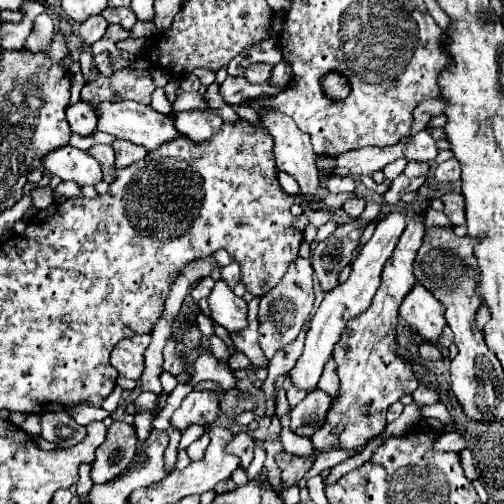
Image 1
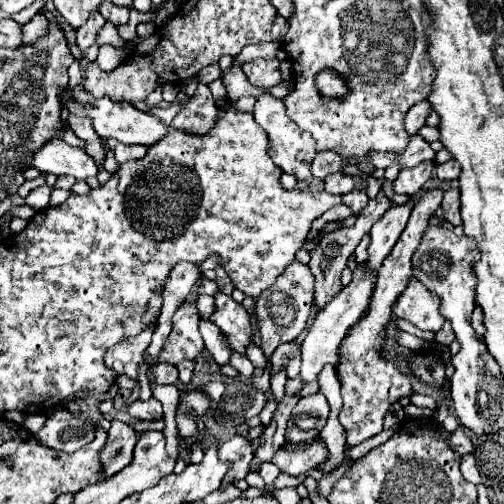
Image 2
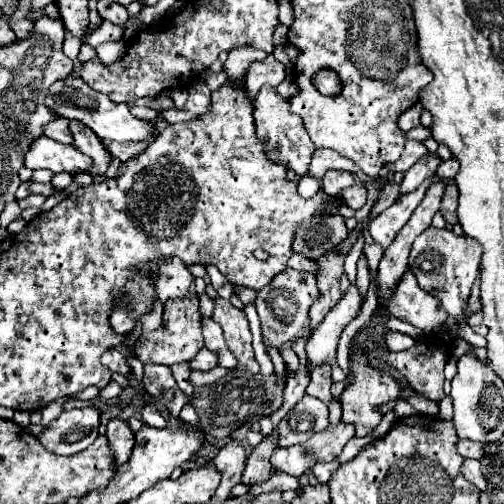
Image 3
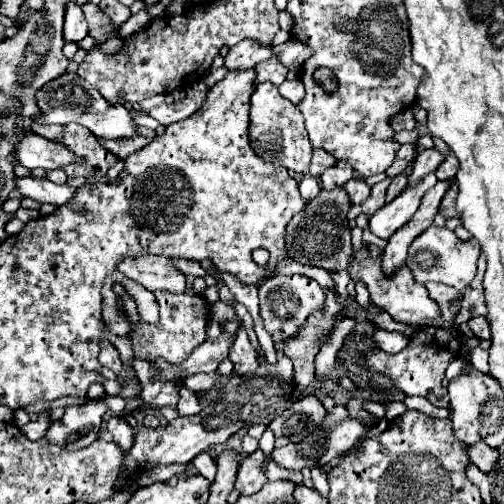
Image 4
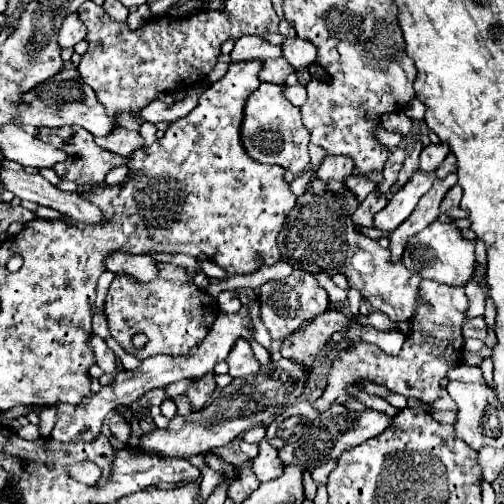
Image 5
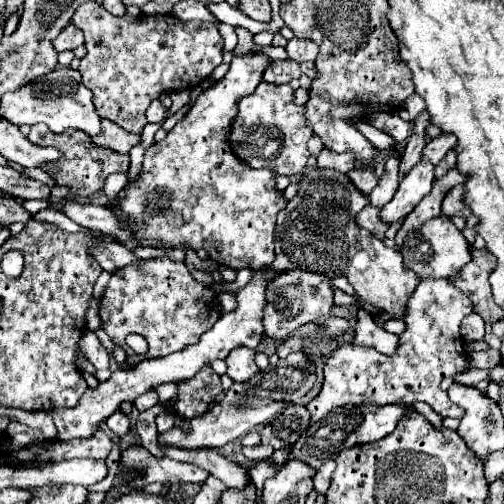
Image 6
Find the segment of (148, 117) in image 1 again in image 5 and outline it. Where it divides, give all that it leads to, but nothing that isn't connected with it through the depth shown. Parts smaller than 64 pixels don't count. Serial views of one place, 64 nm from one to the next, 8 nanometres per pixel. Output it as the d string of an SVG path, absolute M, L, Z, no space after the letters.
M62 68L52 80L46 80L40 84L40 88L34 88L24 96L24 102L30 104L26 112L20 112L20 124L32 124L32 126L48 126L48 128L62 128L62 126L82 126L94 136L108 136L114 128L120 126L120 112L110 116L106 108L98 102L96 92L88 88L78 78L76 68Z

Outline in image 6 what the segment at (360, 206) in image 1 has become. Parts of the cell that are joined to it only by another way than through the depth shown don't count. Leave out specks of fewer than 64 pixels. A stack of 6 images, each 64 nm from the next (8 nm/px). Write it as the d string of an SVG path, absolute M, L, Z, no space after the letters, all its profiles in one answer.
M354 168L352 172L348 172L348 178L364 196L368 196L378 184L378 178L374 176L374 168Z

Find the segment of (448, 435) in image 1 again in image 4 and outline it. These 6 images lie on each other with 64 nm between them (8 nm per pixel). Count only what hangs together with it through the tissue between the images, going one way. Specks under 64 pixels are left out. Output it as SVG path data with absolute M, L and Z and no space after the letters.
M486 444L466 446L466 452L468 452L472 464L476 464L482 472L488 472L488 470L494 466L494 462L498 460L498 452L492 450L492 448L486 446Z

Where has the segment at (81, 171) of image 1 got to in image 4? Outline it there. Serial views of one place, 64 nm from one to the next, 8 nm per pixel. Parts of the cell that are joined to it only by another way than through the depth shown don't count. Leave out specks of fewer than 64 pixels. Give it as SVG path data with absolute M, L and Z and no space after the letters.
M32 134L20 148L16 148L16 158L22 166L28 170L34 168L44 168L44 170L56 170L56 168L66 168L70 164L82 164L84 158L76 156L70 152L64 144L46 140L44 136Z

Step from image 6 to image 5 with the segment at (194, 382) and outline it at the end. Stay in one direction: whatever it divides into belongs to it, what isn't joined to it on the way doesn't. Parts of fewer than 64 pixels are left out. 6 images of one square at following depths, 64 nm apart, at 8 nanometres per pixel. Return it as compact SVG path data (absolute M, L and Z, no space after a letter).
M209 372L194 382L185 392L185 395L190 399L192 408L194 408L194 410L200 410L200 408L204 408L204 406L208 404L215 388L215 373Z

